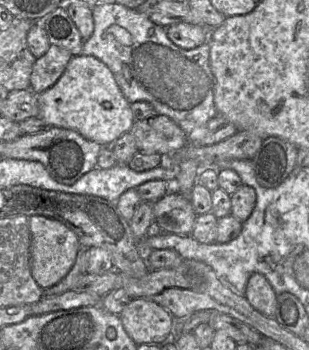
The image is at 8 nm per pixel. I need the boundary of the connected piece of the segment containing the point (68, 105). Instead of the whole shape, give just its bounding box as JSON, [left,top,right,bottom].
[38,54,135,147]

